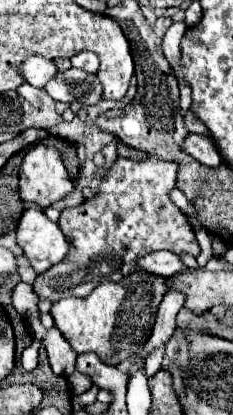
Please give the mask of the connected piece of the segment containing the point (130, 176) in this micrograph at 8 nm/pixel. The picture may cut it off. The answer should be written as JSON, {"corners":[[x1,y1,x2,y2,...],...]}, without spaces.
{"corners":[[148,156,142,162,118,158,92,200,62,210,58,226,68,238,70,250,60,264,54,264,48,272,36,276,32,284,36,296,50,302,70,296,84,298,102,282,120,282,136,270,138,258,158,250,190,254,196,258,200,246,194,230,188,224,186,214,168,198,168,192,176,186,176,172,176,162,164,162,156,156]]}

